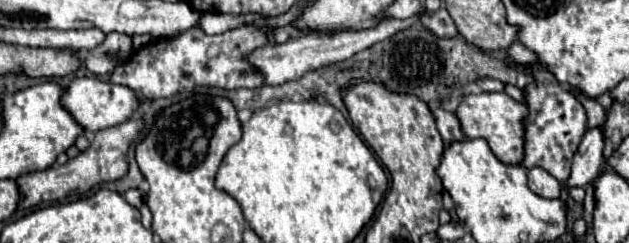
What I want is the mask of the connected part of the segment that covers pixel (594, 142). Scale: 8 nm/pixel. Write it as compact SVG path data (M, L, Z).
M592 128L584 134L574 158L572 158L572 170L570 178L564 182L564 186L570 188L586 188L602 168L602 148L604 148L604 136L602 130Z

